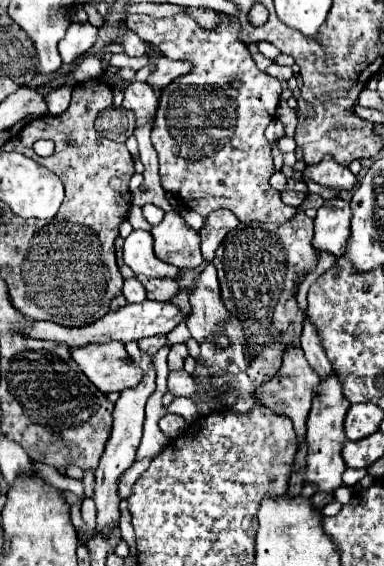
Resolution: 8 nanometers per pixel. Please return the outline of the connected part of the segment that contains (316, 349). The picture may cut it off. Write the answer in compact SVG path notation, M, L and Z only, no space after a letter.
M308 317L304 319L304 331L302 331L302 337L300 337L300 345L304 349L304 355L306 355L308 363L312 365L312 369L316 369L320 379L328 377L332 373L332 365L330 365L330 361L324 353L318 331L316 331L316 327L312 325L312 321Z

